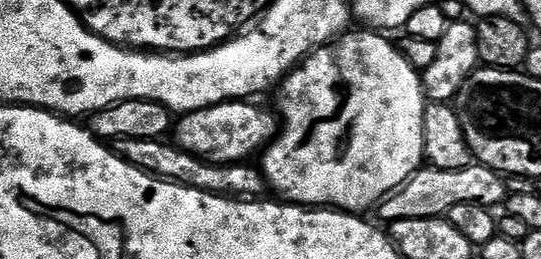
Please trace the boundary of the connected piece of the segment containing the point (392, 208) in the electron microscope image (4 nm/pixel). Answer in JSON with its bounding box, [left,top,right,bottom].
[376,163,507,223]

